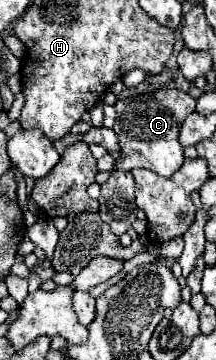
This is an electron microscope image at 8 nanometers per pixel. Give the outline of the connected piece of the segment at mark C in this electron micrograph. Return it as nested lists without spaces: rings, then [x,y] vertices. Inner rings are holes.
[[[159,89],[147,95],[121,99],[115,103],[117,119],[113,131],[119,137],[123,161],[117,169],[131,171],[133,167],[151,169],[163,177],[177,173],[185,161],[183,147],[179,145],[179,127],[195,111],[195,99],[181,89]]]

